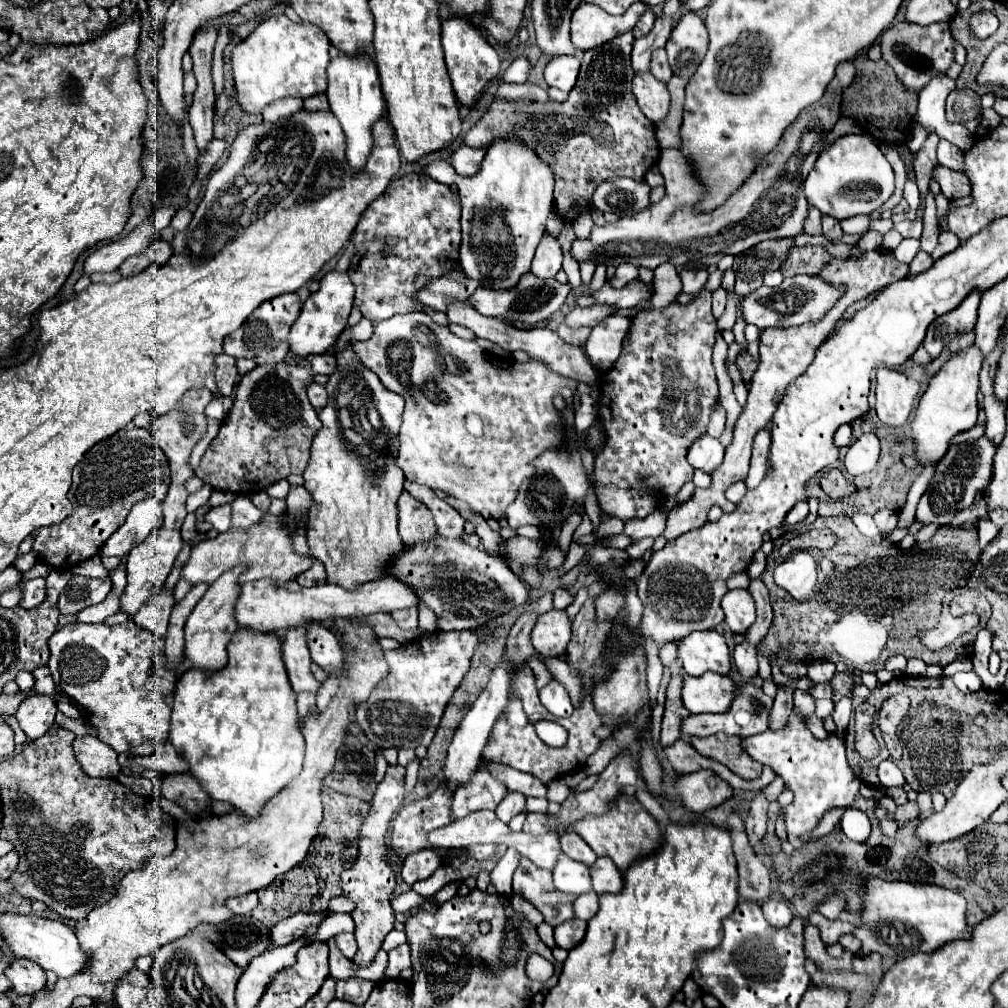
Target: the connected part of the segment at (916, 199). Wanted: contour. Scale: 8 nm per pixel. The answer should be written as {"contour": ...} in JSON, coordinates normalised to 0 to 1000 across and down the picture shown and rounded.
{"contour":[[[901,178],[901,180],[899,180],[897,197],[903,201],[903,213],[901,213],[901,215],[905,215],[907,209],[909,209],[909,205],[913,203],[913,189],[911,189],[911,182],[909,182],[909,178]]]}

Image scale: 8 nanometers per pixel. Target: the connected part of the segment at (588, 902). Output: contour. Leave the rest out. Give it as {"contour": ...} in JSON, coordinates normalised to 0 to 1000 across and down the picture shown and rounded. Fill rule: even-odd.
{"contour":[[[589,884],[579,886],[569,894],[569,910],[577,912],[577,914],[587,912],[591,908],[591,904],[593,904],[593,888]]]}

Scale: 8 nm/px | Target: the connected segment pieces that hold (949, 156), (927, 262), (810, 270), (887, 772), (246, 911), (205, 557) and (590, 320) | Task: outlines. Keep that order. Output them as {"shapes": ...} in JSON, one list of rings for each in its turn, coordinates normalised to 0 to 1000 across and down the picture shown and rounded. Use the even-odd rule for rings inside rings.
{"shapes":[[[[940,140],[932,141],[930,161],[946,170],[956,170],[956,152]]],[[[911,249],[909,251],[909,255],[907,255],[907,259],[903,261],[903,271],[907,273],[907,271],[915,271],[915,269],[919,269],[919,267],[923,267],[925,265],[925,255],[919,251],[919,249]]],[[[796,243],[796,245],[784,245],[782,257],[774,263],[774,269],[778,275],[788,275],[794,271],[810,273],[819,261],[823,259],[823,253],[815,243]]],[[[875,755],[871,759],[871,771],[877,781],[897,781],[899,777],[893,761],[887,755]]],[[[246,886],[246,888],[240,888],[240,890],[226,892],[224,898],[226,898],[228,904],[232,904],[234,908],[248,908],[250,902],[256,898],[256,890],[254,890],[254,886]]],[[[264,509],[262,523],[254,527],[236,527],[226,525],[224,529],[216,529],[214,533],[202,535],[200,539],[190,543],[190,549],[187,557],[181,561],[181,574],[188,576],[190,580],[196,578],[210,578],[214,576],[222,566],[232,564],[236,561],[246,561],[246,564],[238,570],[238,580],[244,576],[254,574],[270,574],[274,578],[286,578],[292,576],[300,566],[304,566],[310,559],[306,551],[294,551],[290,545],[288,533],[278,525],[278,513],[270,513]]],[[[587,303],[587,305],[569,305],[560,320],[565,326],[575,326],[575,324],[589,324],[593,322],[597,316],[601,316],[603,313],[607,313],[611,307],[607,307],[605,303]]]]}

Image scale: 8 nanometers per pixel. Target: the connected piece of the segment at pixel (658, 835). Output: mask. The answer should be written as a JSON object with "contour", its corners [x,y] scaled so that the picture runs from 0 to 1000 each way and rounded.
{"contour":[[[613,789],[599,809],[579,811],[577,814],[569,814],[563,822],[573,826],[593,850],[605,850],[615,864],[623,862],[629,852],[647,846],[657,834],[657,822],[651,813],[631,793],[621,789]]]}

